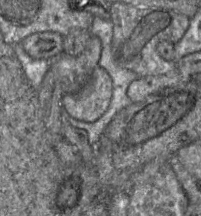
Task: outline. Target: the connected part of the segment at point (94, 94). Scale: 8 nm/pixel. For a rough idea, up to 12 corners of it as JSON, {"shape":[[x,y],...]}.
{"shape":[[97,66],[80,92],[64,95],[75,120],[94,122],[106,112],[111,78]]}

